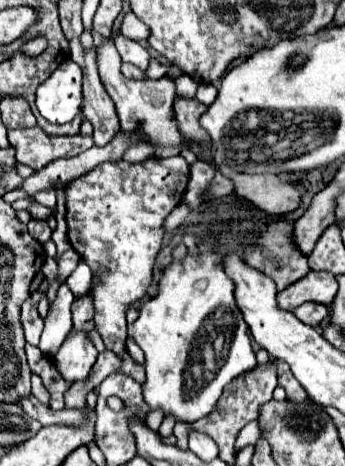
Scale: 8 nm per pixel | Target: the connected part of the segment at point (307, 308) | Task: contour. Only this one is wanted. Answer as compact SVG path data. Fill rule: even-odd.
M309 302L309 304L297 306L297 308L293 310L293 314L295 314L301 322L305 322L305 324L317 328L317 326L321 324L321 320L325 318L327 308L325 308L323 304L313 304L313 302Z

